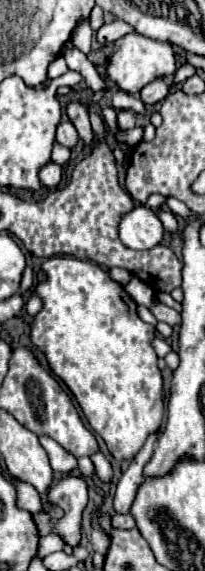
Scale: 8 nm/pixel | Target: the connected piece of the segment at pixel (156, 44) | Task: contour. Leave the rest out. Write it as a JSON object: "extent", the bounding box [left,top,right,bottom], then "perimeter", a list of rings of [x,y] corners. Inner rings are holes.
{"extent":[106,33,176,95],"perimeter":[[[130,33],[130,35],[120,37],[114,43],[114,49],[116,51],[112,53],[112,57],[108,59],[108,65],[106,65],[106,75],[122,91],[126,91],[130,95],[136,95],[152,79],[158,79],[158,77],[170,79],[174,75],[174,71],[176,71],[176,53],[174,53],[170,43],[160,43],[160,41],[142,37],[138,33]]]}

